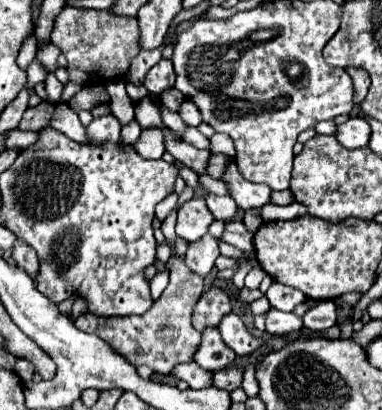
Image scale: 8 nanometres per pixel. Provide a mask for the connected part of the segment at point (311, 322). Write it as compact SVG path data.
M333 300L321 301L302 317L303 326L312 330L322 330L336 323L336 305Z

